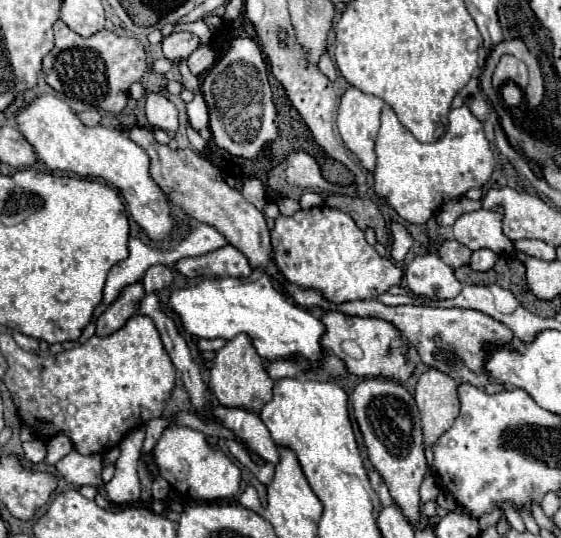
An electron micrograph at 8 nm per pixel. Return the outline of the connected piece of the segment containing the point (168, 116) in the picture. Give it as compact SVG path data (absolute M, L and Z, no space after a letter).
M151 92L145 98L147 98L145 114L147 114L147 120L151 126L169 128L169 130L175 130L179 126L177 106L169 98L165 98L159 92Z

